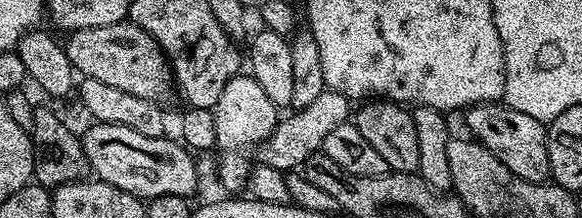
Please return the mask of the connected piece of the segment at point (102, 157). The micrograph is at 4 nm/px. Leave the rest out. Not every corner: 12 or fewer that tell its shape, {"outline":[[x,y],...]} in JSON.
{"outline":[[93,123],[92,176],[145,201],[191,197],[193,153],[167,135]]}

